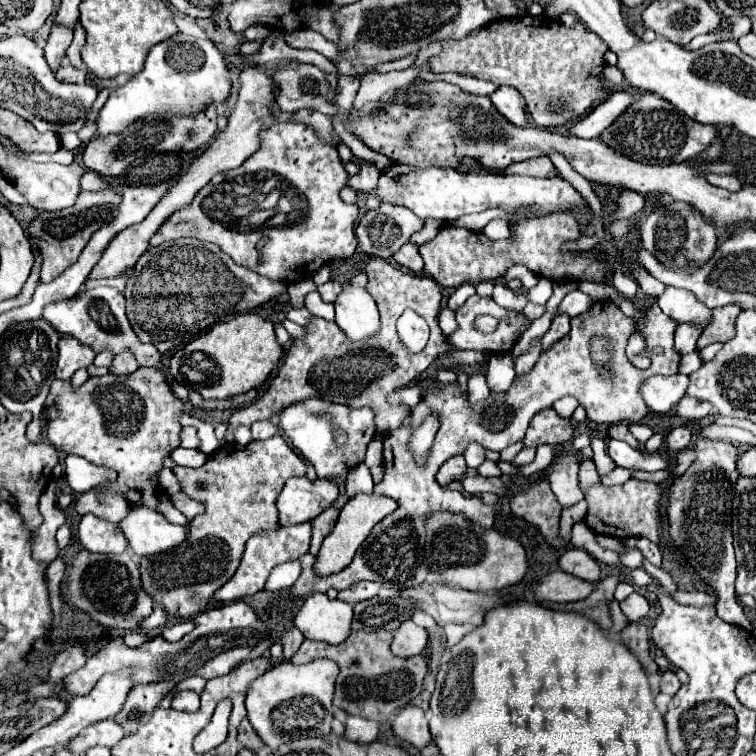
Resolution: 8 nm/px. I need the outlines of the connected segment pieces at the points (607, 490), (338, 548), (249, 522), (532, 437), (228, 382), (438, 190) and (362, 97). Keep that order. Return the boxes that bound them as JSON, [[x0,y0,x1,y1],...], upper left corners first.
[[585,479,661,543],[315,493,397,575],[139,435,307,619],[523,409,573,447],[169,313,283,399],[367,163,585,221],[353,65,419,111]]

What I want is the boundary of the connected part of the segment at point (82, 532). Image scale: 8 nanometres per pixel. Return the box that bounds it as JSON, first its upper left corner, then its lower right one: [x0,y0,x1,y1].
[79,513,127,553]

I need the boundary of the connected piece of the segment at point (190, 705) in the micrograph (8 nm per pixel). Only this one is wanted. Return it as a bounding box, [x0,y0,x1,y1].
[173,691,199,711]

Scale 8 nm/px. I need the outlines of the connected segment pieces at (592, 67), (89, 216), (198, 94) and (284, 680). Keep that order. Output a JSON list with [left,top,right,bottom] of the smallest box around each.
[[429,15,613,129],[29,191,121,283],[95,33,231,137],[245,659,339,751]]

